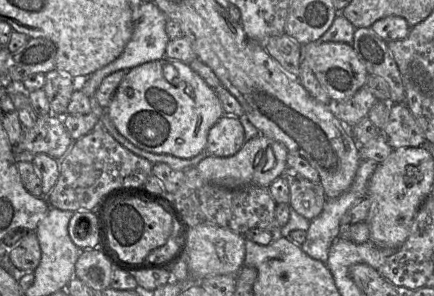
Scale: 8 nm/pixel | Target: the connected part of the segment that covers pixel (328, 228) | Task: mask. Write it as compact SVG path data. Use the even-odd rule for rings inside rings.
M360 159L350 187L336 198L326 199L321 213L310 221L302 251L313 259L327 262L334 239L341 236L341 218L357 202L368 194L368 183L378 162Z

